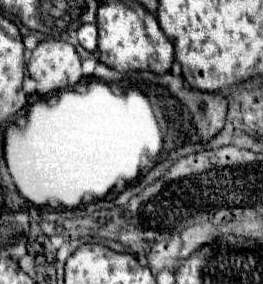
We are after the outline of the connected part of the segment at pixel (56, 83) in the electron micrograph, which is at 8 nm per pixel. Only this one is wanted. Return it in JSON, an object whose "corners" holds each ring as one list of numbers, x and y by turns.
{"corners":[[57,38,39,42,27,68,29,76,37,82,39,94,73,88,81,80,81,60,77,50,69,42]]}

